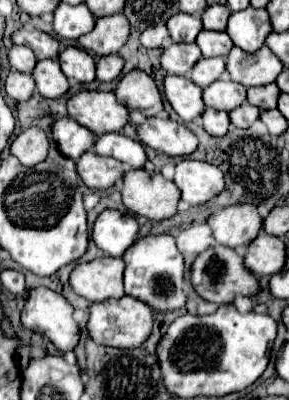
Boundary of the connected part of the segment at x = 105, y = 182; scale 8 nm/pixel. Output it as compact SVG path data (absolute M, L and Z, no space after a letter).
M93 150L85 152L75 164L77 164L77 174L83 180L83 184L95 190L107 190L115 186L125 172L121 162L109 156L97 156Z

